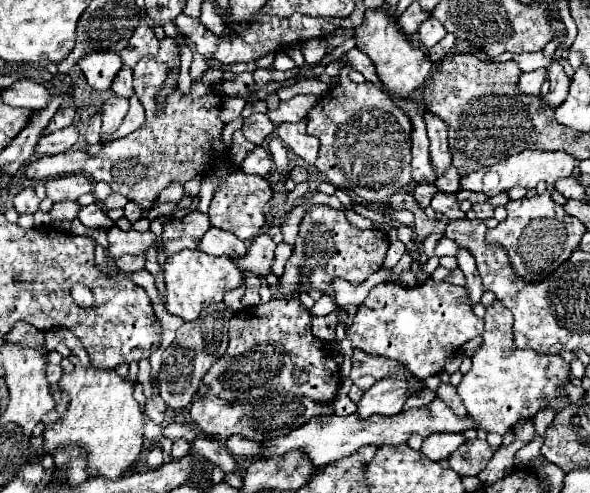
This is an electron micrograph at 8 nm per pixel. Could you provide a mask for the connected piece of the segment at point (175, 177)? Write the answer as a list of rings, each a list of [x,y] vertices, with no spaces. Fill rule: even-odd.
[[[143,56],[135,64],[133,88],[141,104],[145,106],[145,116],[147,116],[145,124],[139,130],[135,130],[127,138],[103,144],[101,152],[95,156],[89,156],[83,150],[67,150],[55,156],[43,156],[27,166],[25,176],[35,180],[41,178],[47,180],[63,174],[83,174],[93,180],[103,180],[107,184],[115,182],[115,186],[111,186],[113,192],[123,194],[139,208],[149,210],[155,206],[159,192],[167,188],[171,182],[185,184],[195,176],[201,176],[205,180],[213,178],[217,170],[225,170],[227,148],[221,138],[225,122],[221,122],[219,118],[223,106],[219,90],[215,86],[205,86],[201,78],[197,78],[193,80],[191,90],[187,94],[183,94],[179,88],[169,92],[163,104],[167,108],[157,110],[159,90],[163,88],[169,70],[171,68],[167,68],[167,64],[157,62],[155,56]],[[181,106],[185,106],[185,110]]]

